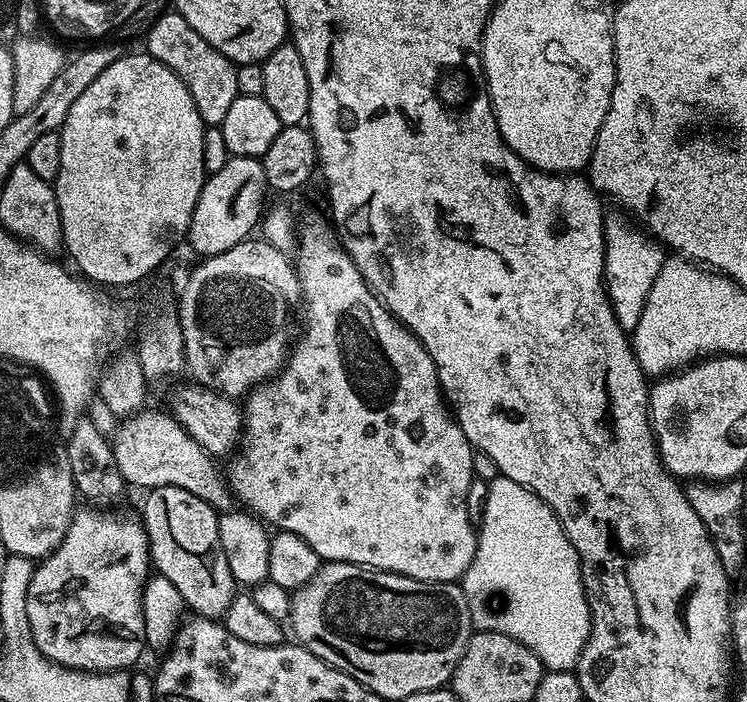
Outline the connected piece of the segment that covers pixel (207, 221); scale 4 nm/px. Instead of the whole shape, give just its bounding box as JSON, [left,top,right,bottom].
[186,155,267,257]

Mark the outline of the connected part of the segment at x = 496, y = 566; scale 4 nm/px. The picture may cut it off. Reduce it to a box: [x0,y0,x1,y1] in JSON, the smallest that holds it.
[462,475,592,672]

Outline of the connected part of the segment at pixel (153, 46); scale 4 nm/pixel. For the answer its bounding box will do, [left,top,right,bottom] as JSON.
[147,10,240,126]

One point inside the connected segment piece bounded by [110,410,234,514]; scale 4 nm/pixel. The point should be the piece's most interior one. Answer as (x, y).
(152, 449)

